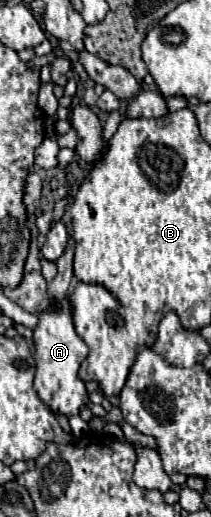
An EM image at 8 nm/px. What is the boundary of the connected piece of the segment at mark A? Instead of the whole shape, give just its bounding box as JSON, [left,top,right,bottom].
[34,301,90,417]

